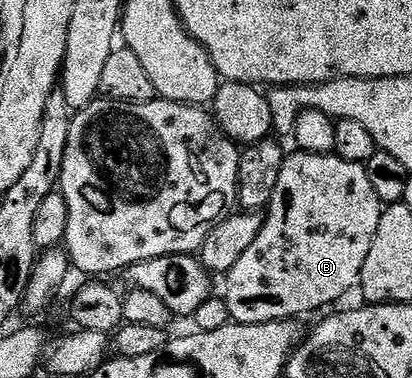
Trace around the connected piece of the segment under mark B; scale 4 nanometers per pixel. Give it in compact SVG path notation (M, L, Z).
M296 151L294 155L288 155L283 161L281 178L277 178L277 190L273 190L271 205L265 210L257 242L253 242L253 246L241 254L237 266L225 274L225 299L234 323L264 324L304 318L318 308L337 303L351 287L358 285L361 266L365 266L373 238L377 238L377 226L385 206L369 182L366 167L345 162L345 158L334 154Z

